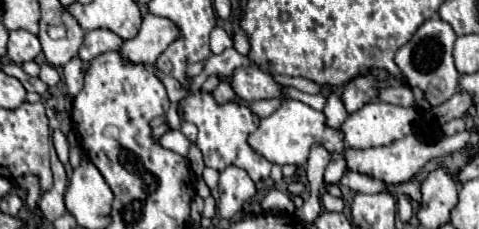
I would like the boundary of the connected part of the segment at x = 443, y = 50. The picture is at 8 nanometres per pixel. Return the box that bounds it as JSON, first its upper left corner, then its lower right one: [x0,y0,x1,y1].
[395,18,459,106]

